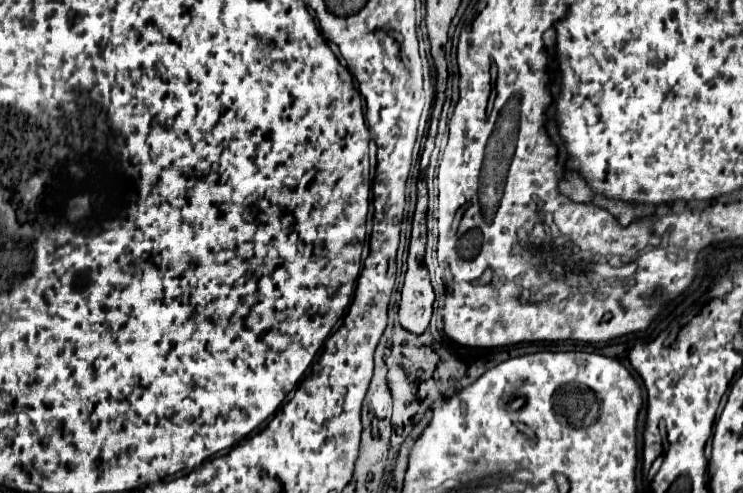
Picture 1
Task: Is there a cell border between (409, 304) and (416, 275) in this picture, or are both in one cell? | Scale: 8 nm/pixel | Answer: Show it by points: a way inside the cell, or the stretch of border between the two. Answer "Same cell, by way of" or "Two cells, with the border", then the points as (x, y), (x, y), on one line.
Same cell, by way of (408, 291)

